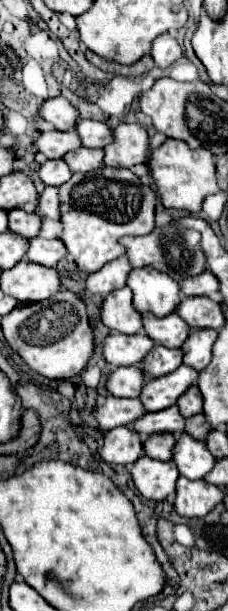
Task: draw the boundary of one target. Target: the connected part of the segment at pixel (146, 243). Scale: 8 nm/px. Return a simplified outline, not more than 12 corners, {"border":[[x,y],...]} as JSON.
{"border":[[173,224],[125,236],[133,268],[153,266],[173,280],[205,270],[197,232]]}

